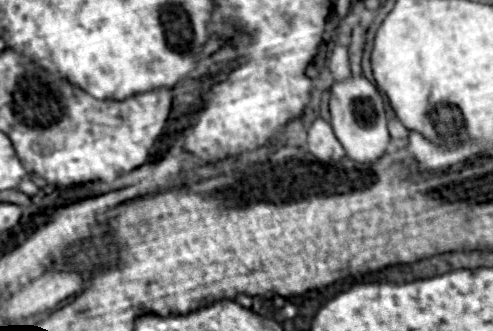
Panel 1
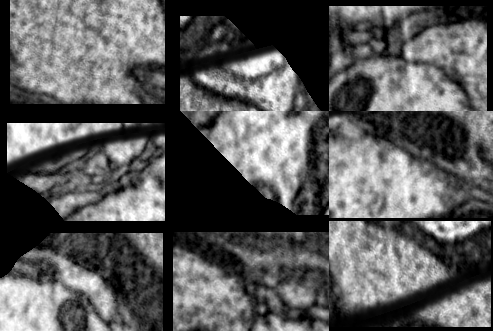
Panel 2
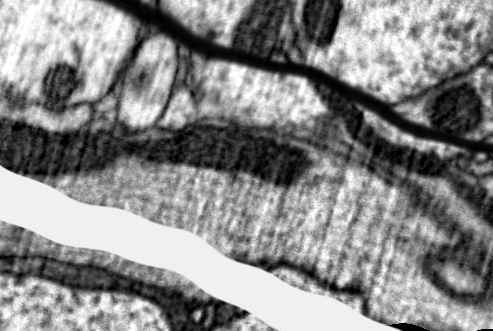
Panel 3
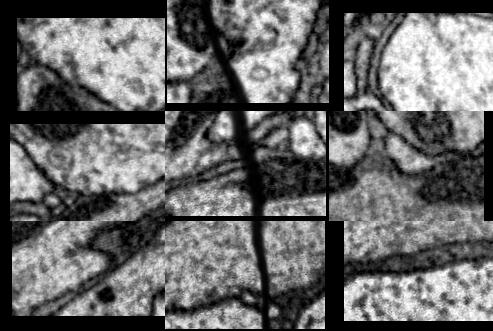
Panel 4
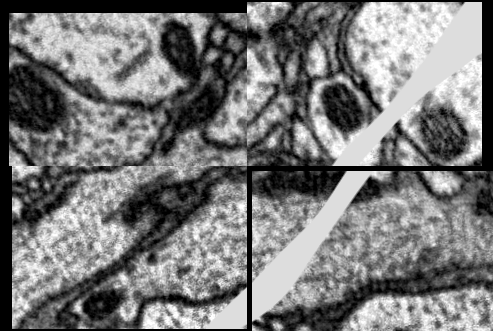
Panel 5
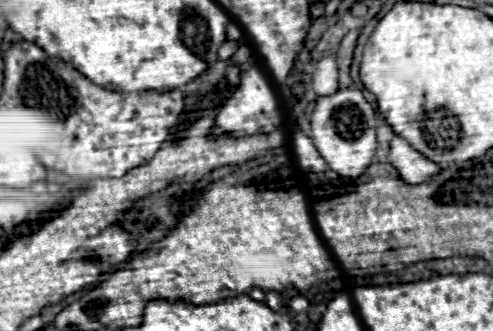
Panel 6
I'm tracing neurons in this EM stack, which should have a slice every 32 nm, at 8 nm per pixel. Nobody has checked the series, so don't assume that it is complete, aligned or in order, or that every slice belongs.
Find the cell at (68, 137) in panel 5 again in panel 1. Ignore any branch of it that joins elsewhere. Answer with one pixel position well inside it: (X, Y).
(58, 131)

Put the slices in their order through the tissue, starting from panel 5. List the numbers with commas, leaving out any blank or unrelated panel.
5, 6, 4, 1, 3, 2

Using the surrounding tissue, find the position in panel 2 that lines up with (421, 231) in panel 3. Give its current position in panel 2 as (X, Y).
(107, 86)

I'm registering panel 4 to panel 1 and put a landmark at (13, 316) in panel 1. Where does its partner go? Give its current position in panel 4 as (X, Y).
(36, 299)

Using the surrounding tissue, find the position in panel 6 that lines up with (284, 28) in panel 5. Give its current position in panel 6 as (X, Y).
(296, 49)

